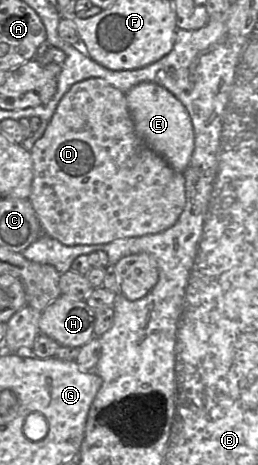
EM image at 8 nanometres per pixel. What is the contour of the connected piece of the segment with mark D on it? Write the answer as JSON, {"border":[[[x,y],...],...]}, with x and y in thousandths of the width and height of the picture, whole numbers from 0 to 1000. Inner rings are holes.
{"border":[[[341,168],[291,178],[229,217],[167,292],[120,323],[128,353],[124,411],[112,424],[174,503],[256,529],[415,525],[473,512],[609,503],[667,488],[717,443],[713,374],[674,366],[616,331],[558,312],[531,292],[488,202],[395,168]]]}

